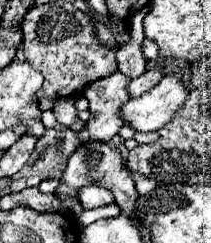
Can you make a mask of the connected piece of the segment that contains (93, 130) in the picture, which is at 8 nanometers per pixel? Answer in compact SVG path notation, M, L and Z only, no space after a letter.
M117 69L113 75L105 79L97 79L97 83L85 87L83 95L89 99L91 119L87 127L79 131L81 143L93 139L111 141L111 137L119 133L119 129L125 125L125 119L121 117L121 109L131 99L127 91L129 83L131 77Z

